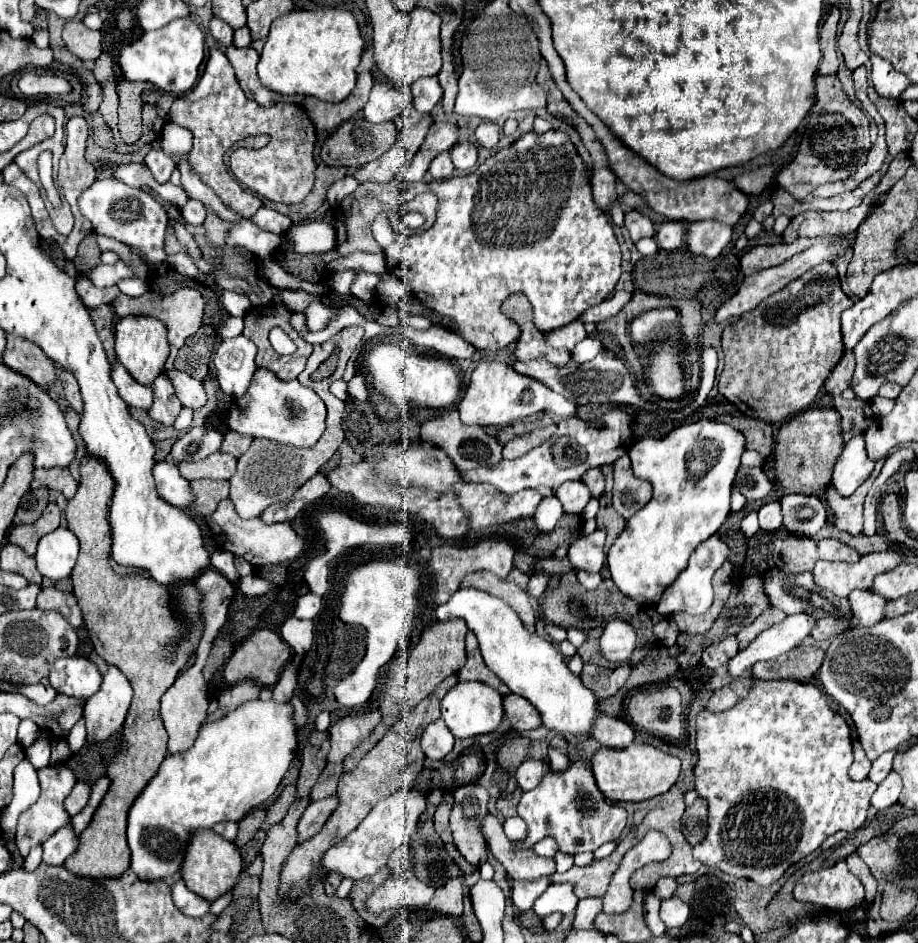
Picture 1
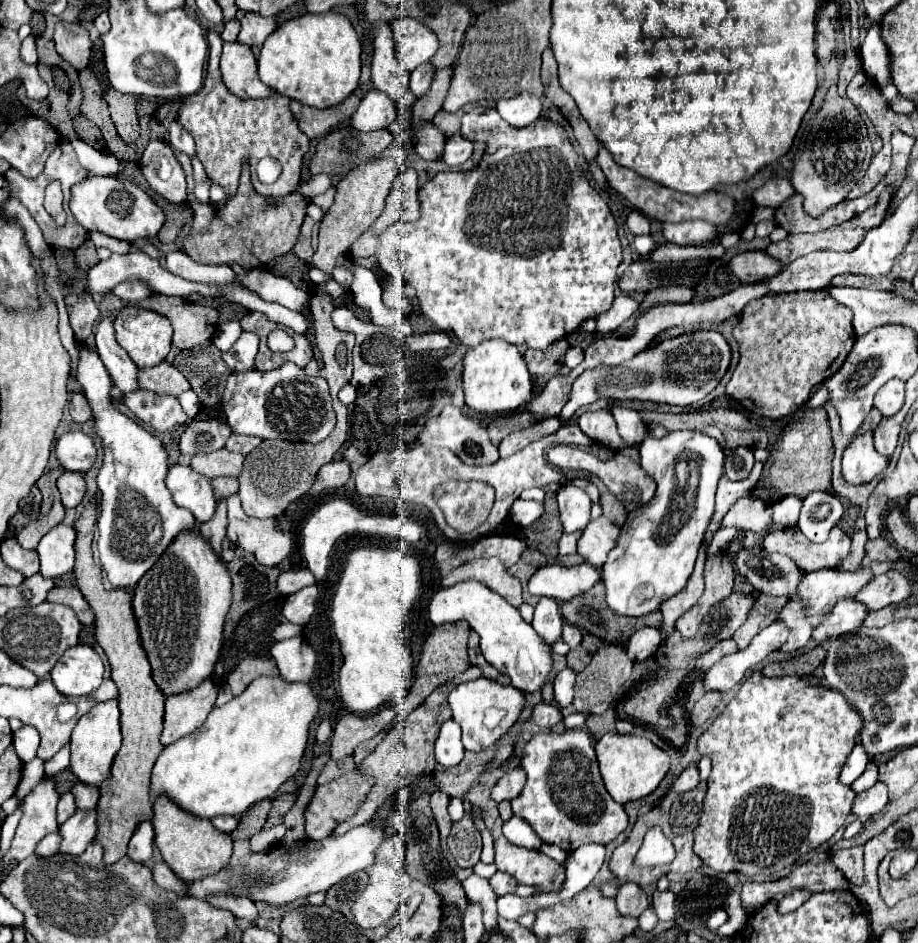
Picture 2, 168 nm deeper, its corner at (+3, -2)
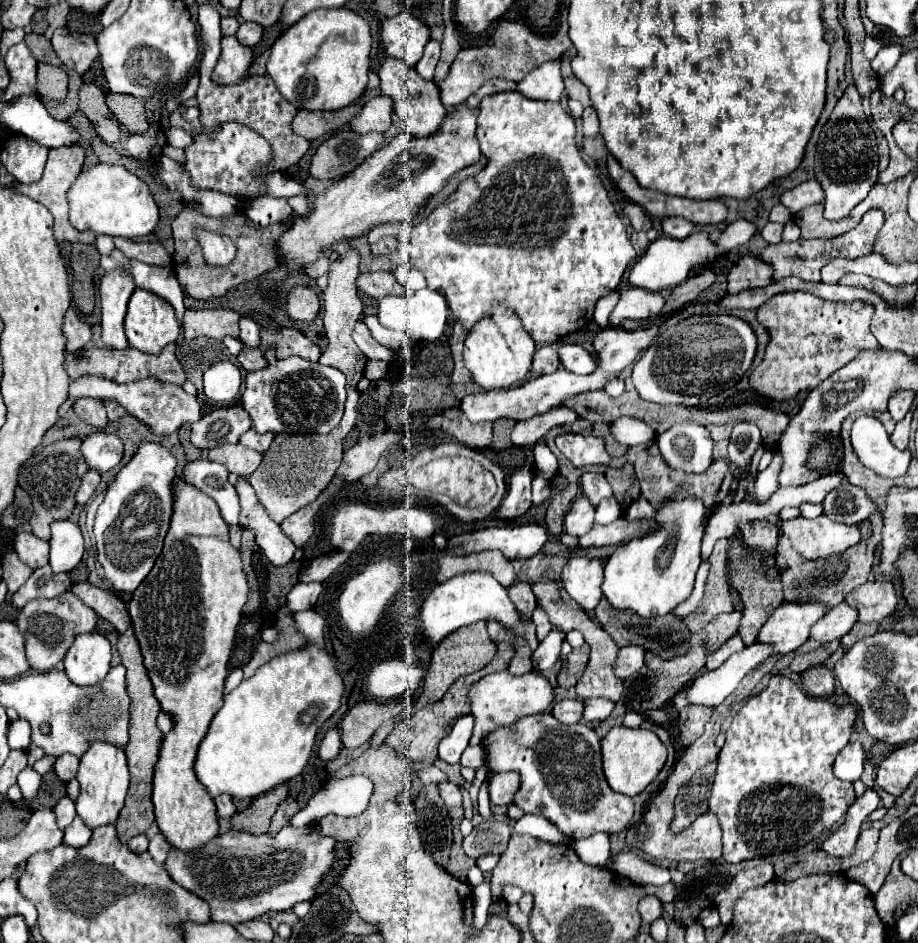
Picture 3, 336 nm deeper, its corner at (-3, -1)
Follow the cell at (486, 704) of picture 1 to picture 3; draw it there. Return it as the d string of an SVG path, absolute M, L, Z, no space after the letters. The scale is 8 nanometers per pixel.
M508 670L488 674L482 678L472 690L470 690L470 702L472 702L472 716L476 718L474 736L470 740L472 746L482 746L484 738L500 724L512 724L518 718L526 714L538 714L544 712L552 700L554 700L554 686L548 682L546 676L542 676L538 670L530 670L522 676L512 676Z

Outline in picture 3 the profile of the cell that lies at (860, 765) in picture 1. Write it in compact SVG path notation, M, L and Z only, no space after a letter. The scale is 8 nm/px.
M850 742L840 750L834 762L834 776L840 780L854 782L860 778L866 762L866 752L858 742Z

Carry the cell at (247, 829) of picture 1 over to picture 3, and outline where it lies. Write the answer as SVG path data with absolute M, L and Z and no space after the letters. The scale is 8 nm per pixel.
M288 784L276 786L276 790L270 790L268 794L260 794L260 798L254 798L250 806L242 812L236 812L230 818L230 824L234 830L250 832L250 834L266 834L270 828L270 818L276 812L278 804L288 796Z

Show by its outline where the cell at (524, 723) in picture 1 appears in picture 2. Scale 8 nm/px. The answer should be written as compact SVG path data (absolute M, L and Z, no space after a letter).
M536 703L532 707L532 713L530 713L530 721L536 723L540 729L550 729L554 725L558 725L562 721L562 713L558 709L554 709L552 705L546 705L546 703Z

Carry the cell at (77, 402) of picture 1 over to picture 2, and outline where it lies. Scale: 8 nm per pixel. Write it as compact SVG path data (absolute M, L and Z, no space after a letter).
M74 391L72 393L72 399L70 399L70 415L76 423L84 423L88 419L92 419L92 411L84 399L84 395L80 391Z

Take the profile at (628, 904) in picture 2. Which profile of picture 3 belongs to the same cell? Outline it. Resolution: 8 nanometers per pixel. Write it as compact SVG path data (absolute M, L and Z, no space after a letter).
M646 896L640 900L640 916L644 922L654 922L658 918L662 918L664 914L664 908L662 908L662 902L656 898L656 896Z

